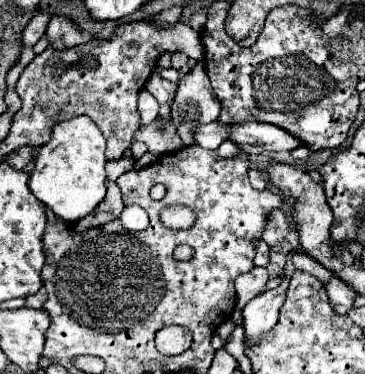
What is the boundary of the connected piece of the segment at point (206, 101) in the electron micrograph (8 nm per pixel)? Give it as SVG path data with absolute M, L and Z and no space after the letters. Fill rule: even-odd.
M194 67L186 79L178 83L178 91L170 109L170 119L176 125L184 145L194 143L196 127L218 119L220 105L214 97L204 67Z

